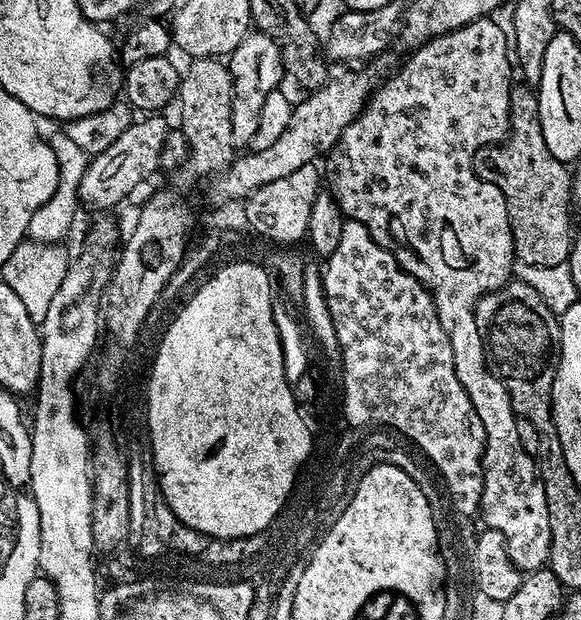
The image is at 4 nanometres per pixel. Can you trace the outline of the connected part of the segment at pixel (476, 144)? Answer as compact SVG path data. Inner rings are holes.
M492 18L475 20L458 30L436 36L415 49L409 55L412 57L397 70L396 76L390 77L381 88L379 85L373 91L372 95L368 97L367 106L360 112L360 117L354 122L350 122L350 126L346 126L346 130L340 135L338 142L326 153L326 161L328 160L326 188L327 191L331 192L332 197L336 200L336 205L347 219L362 222L362 226L366 226L366 230L370 230L370 238L374 238L374 242L378 242L378 246L382 246L387 252L394 254L394 258L400 263L402 270L409 272L423 288L432 293L432 301L436 307L438 318L442 322L442 330L446 330L446 338L450 338L450 346L454 354L454 370L458 374L458 382L462 382L466 394L470 394L470 402L474 406L478 418L482 418L482 430L486 434L484 453L482 454L484 477L482 478L479 519L484 519L482 521L483 527L498 530L502 534L502 538L506 538L506 550L510 554L510 562L514 562L514 566L520 569L521 573L527 574L537 572L539 568L545 567L550 554L550 510L546 510L546 490L540 472L536 468L536 458L528 453L526 446L522 446L522 438L518 438L518 417L516 411L512 408L510 394L506 390L506 386L502 386L502 382L498 382L498 378L494 378L492 371L488 368L486 354L484 353L484 338L476 325L476 304L478 301L486 294L497 292L499 288L509 283L514 276L512 231L510 230L510 218L506 214L506 198L502 198L502 190L498 190L496 184L491 184L489 180L479 180L476 172L472 169L472 159L477 150L486 148L489 144L501 143L507 137L509 130L508 115L510 114L510 90L514 83L514 77L512 77L512 72L514 76L514 64L510 59L509 37L506 35L505 29L503 32L494 21L495 19Z

